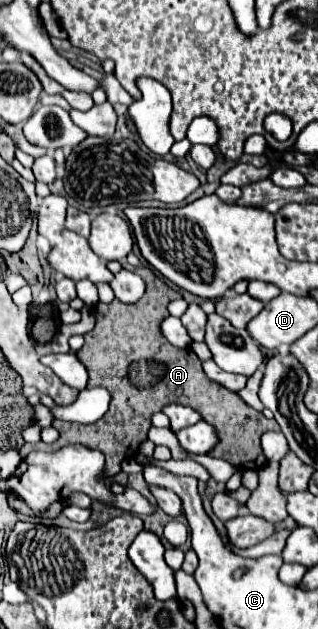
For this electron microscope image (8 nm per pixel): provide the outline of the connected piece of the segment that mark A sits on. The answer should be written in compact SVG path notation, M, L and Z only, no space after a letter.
M123 263L123 269L131 269L133 273L139 273L141 279L145 279L147 291L145 295L133 303L133 305L125 305L121 301L111 301L111 303L97 303L93 307L95 313L95 329L85 333L85 345L81 351L77 351L79 361L85 365L87 373L89 373L89 381L87 387L105 387L111 393L111 405L109 411L93 425L79 425L79 423L65 423L65 421L55 421L53 427L59 431L59 439L55 443L49 443L47 447L39 447L38 450L35 445L25 443L20 449L22 458L25 458L30 452L37 451L57 451L69 443L81 443L89 449L99 449L105 455L105 477L113 477L121 471L121 461L125 459L133 459L139 453L139 445L147 439L147 431L151 427L151 415L161 411L165 405L169 403L181 403L181 405L189 405L195 411L201 413L203 421L207 421L209 425L215 427L219 443L217 447L213 447L213 451L209 451L211 457L217 459L225 459L231 465L239 467L239 469L253 469L259 471L265 465L265 455L261 449L261 435L265 431L279 431L277 421L275 419L267 419L263 413L255 411L253 407L249 407L237 393L221 387L219 383L213 383L211 379L205 377L203 369L201 369L201 361L199 357L191 351L191 349L179 349L173 347L169 341L165 341L161 337L159 331L159 323L161 319L165 319L169 315L167 305L169 301L181 297L177 291L173 291L169 285L165 285L165 281L161 281L149 267L131 267L127 263Z

